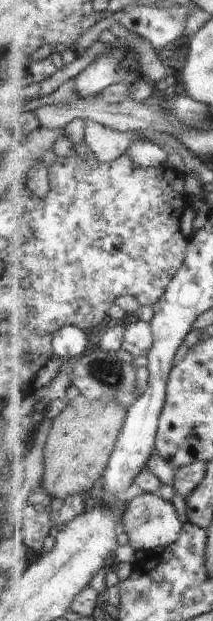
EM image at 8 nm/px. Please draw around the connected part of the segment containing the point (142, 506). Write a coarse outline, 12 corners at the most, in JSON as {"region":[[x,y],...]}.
{"region":[[131,500],[123,530],[135,551],[175,545],[185,523],[172,501]]}

